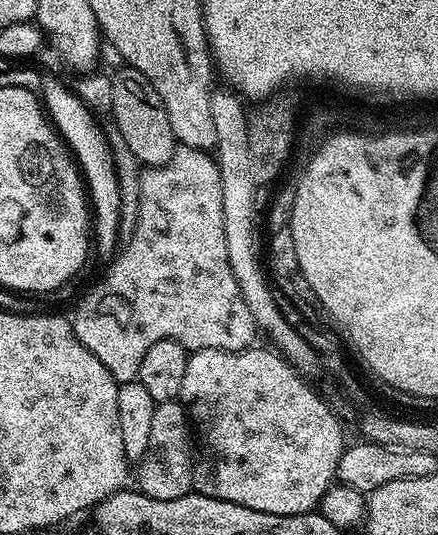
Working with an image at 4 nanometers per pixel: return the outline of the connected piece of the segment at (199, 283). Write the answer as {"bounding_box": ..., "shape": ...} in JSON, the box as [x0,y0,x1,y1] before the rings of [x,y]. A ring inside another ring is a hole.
{"bounding_box":[72,146,257,384],"shape":[[[181,146],[161,167],[141,170],[138,221],[125,243],[107,264],[108,272],[85,293],[72,319],[78,341],[110,369],[117,384],[131,383],[139,376],[142,357],[158,341],[172,339],[189,353],[202,349],[247,351],[257,342],[256,322],[250,317],[234,273],[230,273],[220,167],[209,152]]]}

